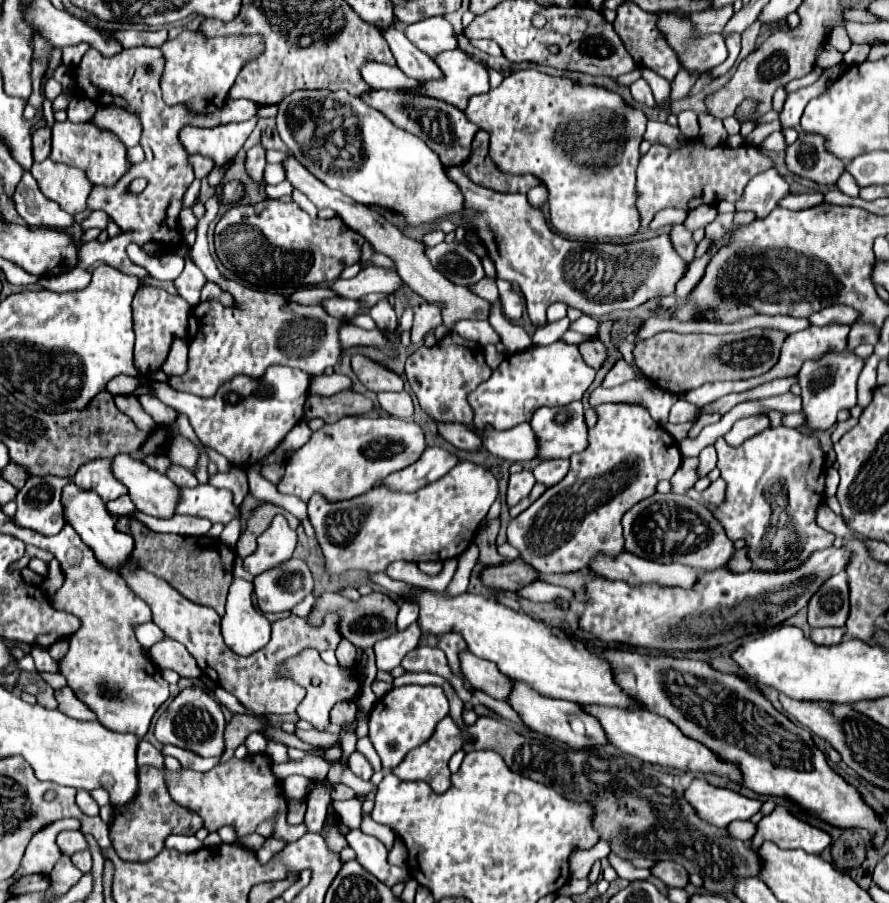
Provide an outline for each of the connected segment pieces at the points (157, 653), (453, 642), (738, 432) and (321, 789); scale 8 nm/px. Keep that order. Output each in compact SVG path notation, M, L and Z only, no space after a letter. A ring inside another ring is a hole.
M167 637L161 643L155 643L149 649L149 655L153 657L155 665L159 665L161 669L173 669L179 673L179 677L191 679L201 675L201 669L197 667L191 653L181 643L171 641Z
M441 633L441 635L435 635L437 637L437 647L441 651L445 651L447 655L447 661L449 661L449 667L453 671L453 675L457 675L459 679L463 679L463 673L459 673L461 669L461 663L459 663L459 655L467 651L467 645L463 641L463 637L459 633Z
M755 415L755 417L747 417L747 419L739 419L729 433L723 435L723 439L731 445L731 447L737 447L741 445L743 441L747 441L749 437L761 433L763 429L769 427L769 419L767 415Z
M329 779L315 781L313 791L307 795L307 813L305 813L305 825L311 833L321 833L323 821L327 815L327 807L331 805L331 789L333 785Z

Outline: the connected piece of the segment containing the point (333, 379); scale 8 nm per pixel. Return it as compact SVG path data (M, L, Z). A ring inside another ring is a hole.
M333 373L333 375L311 375L311 385L309 385L309 393L311 395L333 395L337 391L349 389L351 381L345 375Z

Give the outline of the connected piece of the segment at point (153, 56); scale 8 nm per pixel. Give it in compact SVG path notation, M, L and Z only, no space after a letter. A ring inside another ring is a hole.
M135 47L135 49L123 49L123 53L113 55L113 57L103 57L99 51L89 49L83 55L83 61L79 67L75 67L73 77L77 81L77 95L87 97L95 103L101 103L101 91L109 93L111 101L105 101L103 105L117 105L123 107L131 113L137 113L143 125L143 135L141 135L141 147L145 149L145 161L143 161L143 171L137 173L139 165L119 181L119 185L113 187L93 187L87 207L89 209L101 209L105 211L121 229L123 235L107 239L105 243L85 243L79 249L79 267L89 269L93 263L103 261L105 265L111 265L119 269L121 273L145 277L147 271L143 267L137 267L129 261L125 247L129 243L161 243L165 247L177 245L181 235L177 231L177 217L181 209L181 197L189 183L195 179L191 173L191 165L187 165L187 151L181 147L177 141L177 133L185 125L195 125L195 127L215 127L221 123L231 123L231 121L247 121L257 113L257 105L253 101L229 101L219 113L211 115L199 115L183 109L183 105L169 107L161 99L161 89L159 89L159 75L163 69L163 55L161 49L153 47ZM143 177L147 179L147 187L141 193L131 193L127 187L131 179Z

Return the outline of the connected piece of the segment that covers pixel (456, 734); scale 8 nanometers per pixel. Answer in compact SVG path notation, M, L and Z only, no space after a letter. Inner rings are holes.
M447 715L443 721L437 723L431 739L427 739L427 743L415 747L411 753L407 753L407 757L395 767L395 769L389 769L393 775L397 775L401 781L411 781L411 779L421 779L421 781L427 781L431 787L435 787L437 793L443 793L449 789L449 759L451 755L455 755L463 745L463 735L459 731L459 727L455 725L455 721Z

